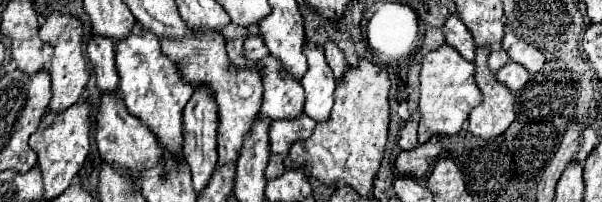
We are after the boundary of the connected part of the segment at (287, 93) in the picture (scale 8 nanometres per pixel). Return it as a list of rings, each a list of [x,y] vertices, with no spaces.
[[[265,57],[257,61],[263,67],[263,105],[259,111],[261,119],[297,119],[303,115],[305,93],[301,83],[297,83],[289,73],[283,71],[275,57]]]

